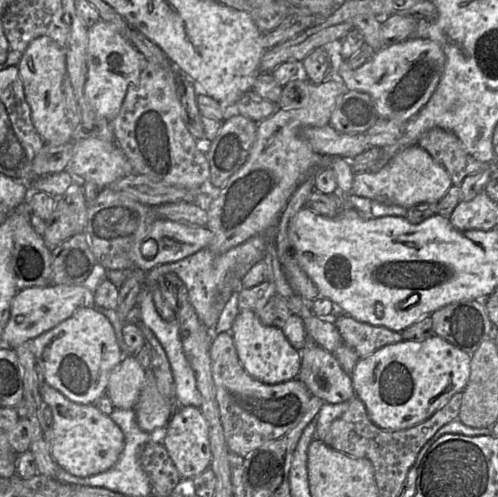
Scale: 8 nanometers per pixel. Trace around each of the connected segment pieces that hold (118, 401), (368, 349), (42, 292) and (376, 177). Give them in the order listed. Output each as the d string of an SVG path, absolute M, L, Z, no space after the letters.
M124 354L108 378L106 393L114 408L134 409L145 382L145 369L134 355Z
M346 314L337 315L334 324L344 343L360 358L365 358L386 345L403 341L401 332L363 323Z
M48 285L19 290L10 306L10 318L2 333L2 344L15 349L54 328L79 307L93 305L93 294L84 285Z
M416 144L397 153L377 172L354 174L351 194L409 209L423 202L438 203L451 186L452 180L444 167Z

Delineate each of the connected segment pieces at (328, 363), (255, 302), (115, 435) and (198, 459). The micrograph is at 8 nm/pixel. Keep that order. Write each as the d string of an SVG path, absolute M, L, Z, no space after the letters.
M306 345L300 354L301 369L297 378L307 387L312 396L331 404L348 402L355 396L351 376L342 369L333 354L319 345L314 345L309 349Z
M264 281L252 288L241 288L238 294L239 312L244 309L252 310L262 324L274 326L274 296L277 291L273 282Z
M48 383L39 385L44 404L51 408L51 454L59 467L77 477L102 473L115 465L124 448L124 435L110 416L101 412L95 403L79 404L65 397Z
M177 406L160 439L167 449L182 480L192 480L210 467L212 454L209 440L209 426L200 408Z

